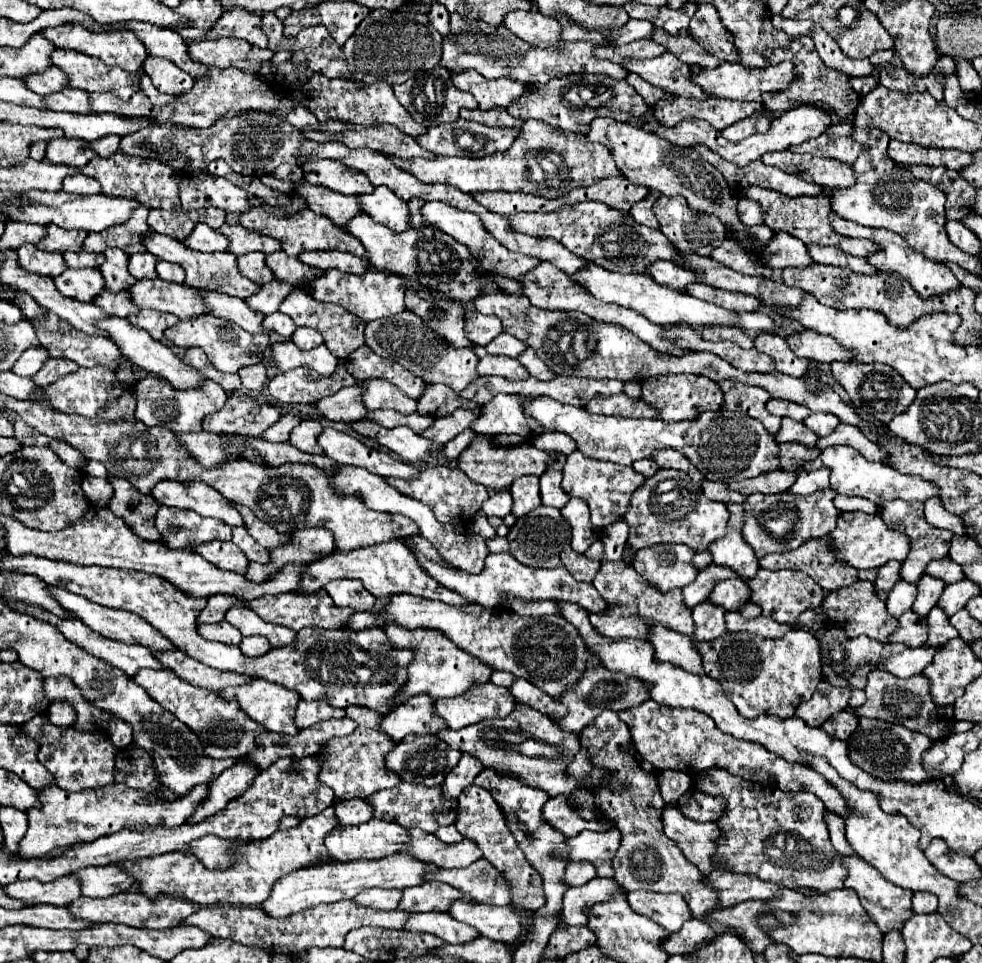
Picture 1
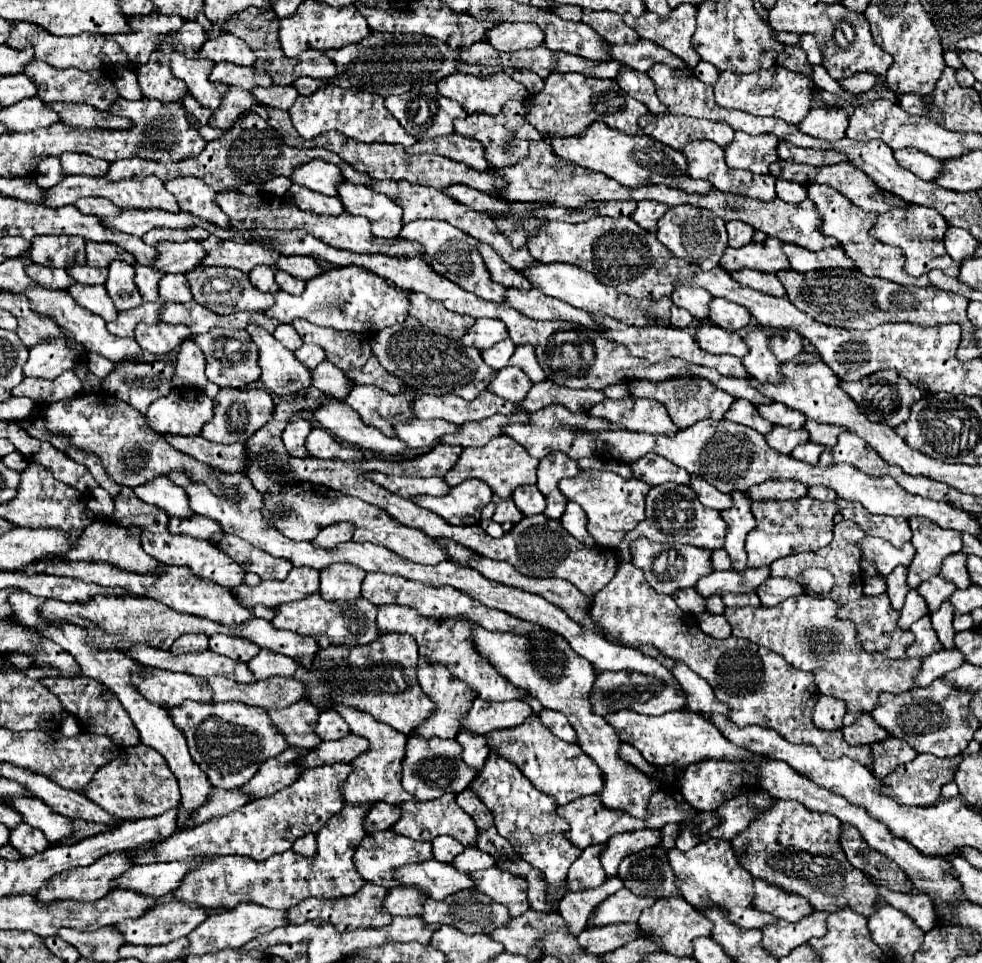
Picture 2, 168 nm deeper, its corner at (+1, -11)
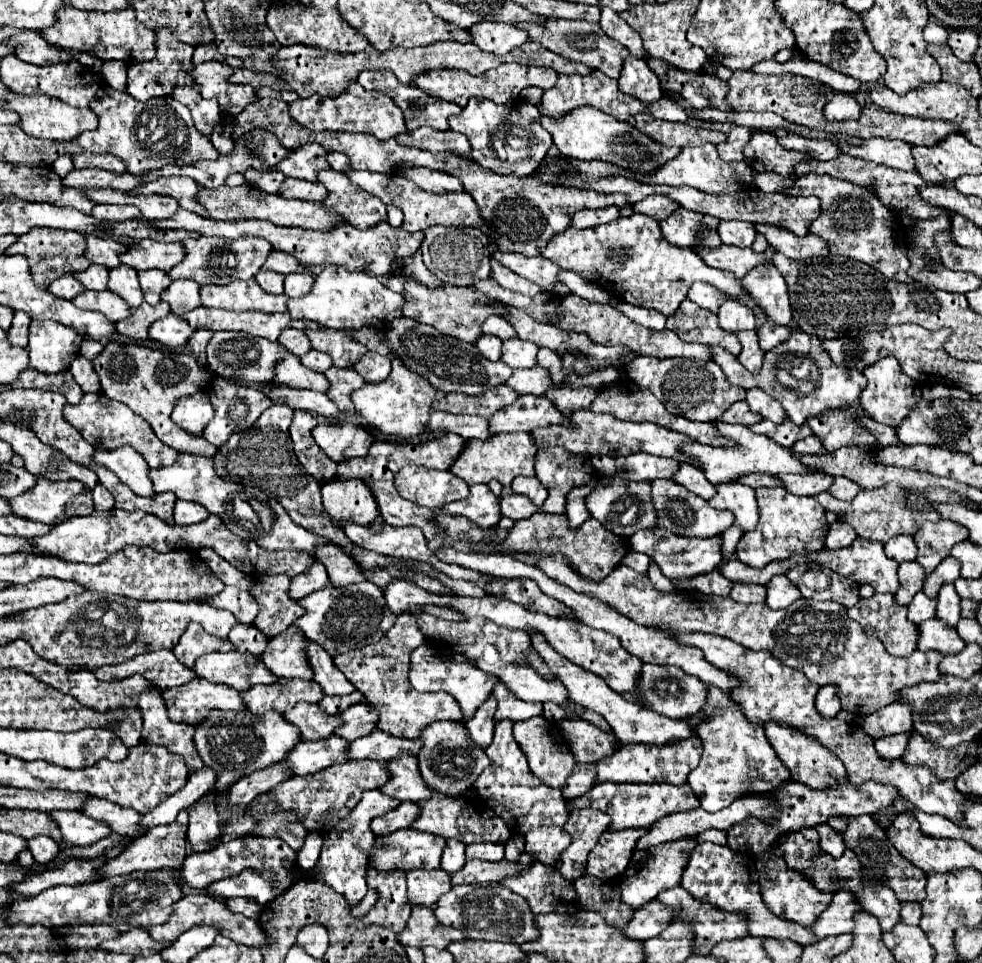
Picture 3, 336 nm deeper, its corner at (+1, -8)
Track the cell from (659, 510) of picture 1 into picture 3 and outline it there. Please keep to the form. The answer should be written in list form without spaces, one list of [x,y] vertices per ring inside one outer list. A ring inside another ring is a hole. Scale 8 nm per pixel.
[[[672,479],[652,481],[652,503],[656,509],[656,527],[668,529],[674,535],[682,537],[716,537],[722,535],[734,523],[734,515],[710,507],[708,501],[690,493],[686,487],[678,485]]]

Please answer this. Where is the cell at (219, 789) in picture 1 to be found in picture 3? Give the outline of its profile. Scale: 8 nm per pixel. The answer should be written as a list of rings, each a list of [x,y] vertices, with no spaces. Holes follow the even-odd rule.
[[[326,737],[322,741],[300,741],[280,763],[292,771],[292,775],[310,775],[318,769],[326,769],[334,763],[348,761],[346,757],[346,739]]]

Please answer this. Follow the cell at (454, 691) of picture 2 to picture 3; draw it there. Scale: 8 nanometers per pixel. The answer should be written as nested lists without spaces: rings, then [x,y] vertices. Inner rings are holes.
[[[422,643],[412,651],[410,681],[416,691],[444,691],[452,695],[460,703],[460,709],[464,715],[462,723],[474,717],[476,709],[490,697],[492,687],[496,683],[494,677],[490,677],[488,673],[482,673],[480,669],[474,669],[460,653],[454,653],[452,649],[446,649],[446,647],[434,647],[430,643]]]

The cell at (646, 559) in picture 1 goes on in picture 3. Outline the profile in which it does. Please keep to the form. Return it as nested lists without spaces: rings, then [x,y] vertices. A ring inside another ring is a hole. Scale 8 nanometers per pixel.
[[[642,529],[630,537],[630,549],[634,553],[646,553],[658,567],[660,571],[672,579],[672,581],[682,581],[682,579],[692,579],[698,575],[706,575],[714,571],[722,563],[722,553],[720,553],[720,537],[708,537],[708,539],[694,539],[694,537],[678,537],[672,533],[666,533],[664,529]]]

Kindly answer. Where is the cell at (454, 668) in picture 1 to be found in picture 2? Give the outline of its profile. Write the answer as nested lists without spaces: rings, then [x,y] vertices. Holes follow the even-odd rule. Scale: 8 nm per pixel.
[[[386,604],[378,608],[378,628],[380,628],[380,634],[400,632],[400,634],[414,636],[422,656],[430,658],[432,662],[446,664],[450,672],[454,672],[452,676],[470,684],[482,700],[504,702],[504,700],[526,698],[526,692],[522,692],[522,688],[514,688],[506,678],[498,676],[498,672],[494,672],[494,668],[490,668],[490,664],[486,664],[486,660],[482,660],[478,652],[474,652],[474,644],[470,644],[470,620],[454,620],[454,618],[434,620],[434,618],[426,618],[414,612],[414,608]]]

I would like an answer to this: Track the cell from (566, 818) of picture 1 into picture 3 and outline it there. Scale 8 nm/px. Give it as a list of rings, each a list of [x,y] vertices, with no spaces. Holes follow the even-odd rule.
[[[600,783],[595,785],[587,795],[576,797],[576,799],[568,799],[566,801],[568,811],[574,809],[584,809],[584,807],[592,807],[592,809],[600,809],[602,813],[610,815],[612,823],[608,827],[608,831],[622,831],[622,829],[644,829],[648,825],[652,825],[654,821],[670,815],[670,813],[680,813],[680,811],[692,811],[698,805],[698,797],[694,797],[690,785],[684,787],[674,787],[674,785],[636,785],[636,783],[622,783],[622,785],[614,785],[614,783]]]

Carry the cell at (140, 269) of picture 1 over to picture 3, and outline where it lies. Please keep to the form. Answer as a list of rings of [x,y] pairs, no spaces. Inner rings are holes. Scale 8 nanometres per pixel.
[[[142,271],[138,273],[140,279],[140,287],[144,291],[144,299],[150,305],[160,303],[160,293],[166,289],[166,285],[170,285],[170,277],[166,271]]]

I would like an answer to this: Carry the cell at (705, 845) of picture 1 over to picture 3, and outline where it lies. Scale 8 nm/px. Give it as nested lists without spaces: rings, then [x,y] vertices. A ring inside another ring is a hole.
[[[700,843],[696,845],[688,855],[688,865],[684,867],[680,887],[686,889],[694,899],[708,903],[716,909],[728,911],[728,913],[742,913],[746,915],[748,935],[754,937],[774,937],[774,939],[792,939],[796,943],[810,945],[814,943],[814,937],[810,937],[810,931],[798,925],[796,921],[786,921],[776,917],[760,897],[758,889],[758,871],[754,869],[754,859],[734,853],[728,845],[716,845],[716,843]]]

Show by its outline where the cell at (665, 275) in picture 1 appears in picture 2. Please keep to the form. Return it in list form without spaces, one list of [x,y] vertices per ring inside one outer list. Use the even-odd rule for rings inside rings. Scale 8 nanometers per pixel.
[[[678,286],[672,294],[674,304],[678,304],[680,308],[686,308],[694,318],[704,320],[708,318],[710,312],[710,292],[706,292],[704,288],[696,288],[696,286]]]

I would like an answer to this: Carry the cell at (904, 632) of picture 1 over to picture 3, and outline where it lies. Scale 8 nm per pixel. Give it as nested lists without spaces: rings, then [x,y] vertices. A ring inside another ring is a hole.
[[[928,619],[918,625],[918,643],[916,647],[920,651],[938,651],[942,655],[946,653],[958,653],[958,649],[966,647],[964,641],[960,641],[958,633],[954,629],[946,629],[942,621]]]

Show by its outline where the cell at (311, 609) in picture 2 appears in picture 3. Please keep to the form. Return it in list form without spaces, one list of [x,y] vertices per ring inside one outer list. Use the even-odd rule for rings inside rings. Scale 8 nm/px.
[[[370,581],[354,583],[342,589],[326,587],[310,593],[300,599],[298,605],[306,611],[302,617],[294,621],[294,625],[312,641],[318,641],[332,657],[338,653],[346,653],[354,647],[364,647],[378,641],[390,625],[394,625],[394,613],[386,609],[386,601],[382,597],[382,589]]]

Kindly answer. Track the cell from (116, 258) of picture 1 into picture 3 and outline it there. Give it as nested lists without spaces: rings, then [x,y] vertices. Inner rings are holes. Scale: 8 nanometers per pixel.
[[[118,265],[110,269],[110,281],[108,289],[116,295],[120,295],[130,307],[138,307],[144,303],[142,289],[138,285],[138,273],[128,265]]]

